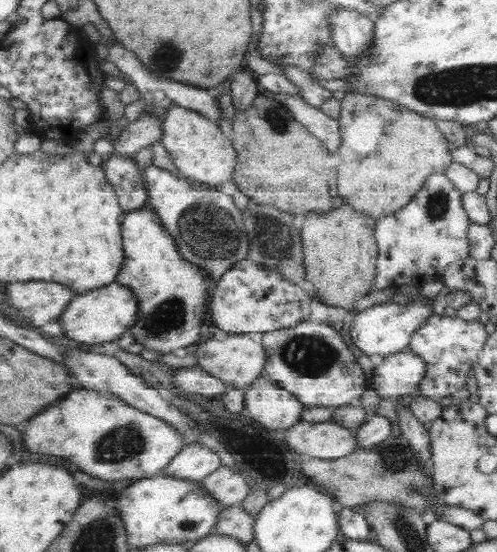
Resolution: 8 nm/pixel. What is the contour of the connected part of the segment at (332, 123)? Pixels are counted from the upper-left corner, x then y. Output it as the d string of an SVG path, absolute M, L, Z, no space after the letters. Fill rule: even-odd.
M263 91L263 94L275 96L290 113L294 115L300 123L316 136L321 139L325 146L332 152L338 152L342 144L342 134L340 134L340 126L338 119L331 118L321 109L316 108L305 101L302 97L290 95L276 95L273 92Z

